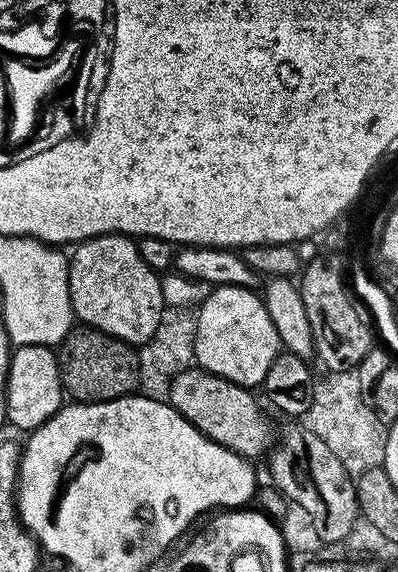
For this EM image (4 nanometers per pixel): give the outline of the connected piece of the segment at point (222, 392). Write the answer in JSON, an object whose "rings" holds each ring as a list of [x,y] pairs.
{"rings":[[[190,367],[171,383],[167,401],[204,437],[211,438],[224,449],[238,453],[241,457],[254,459],[253,457],[259,456],[260,453],[265,455],[270,452],[275,441],[275,429],[273,433],[273,425],[269,422],[268,415],[249,393],[252,392],[244,385],[236,385],[233,381],[208,373],[206,369]]]}

